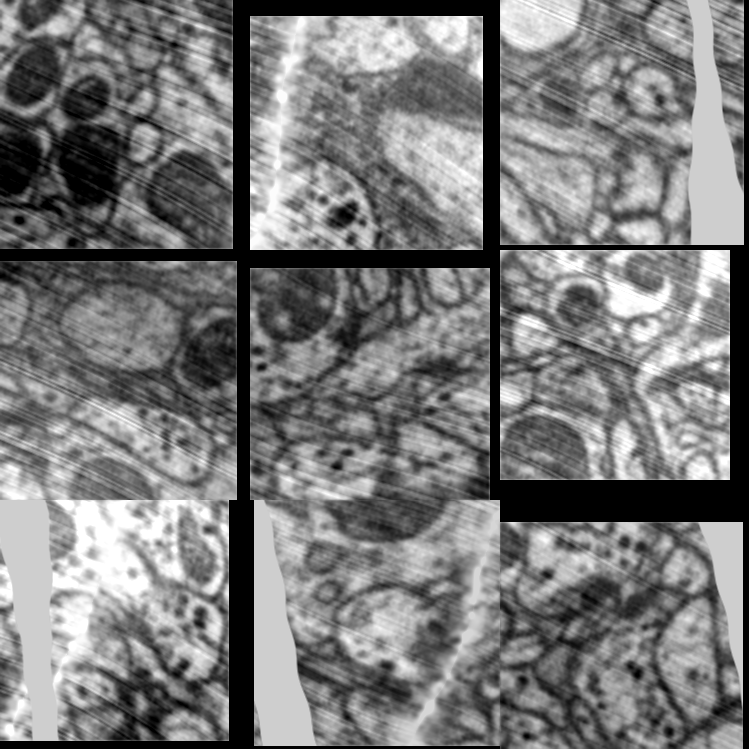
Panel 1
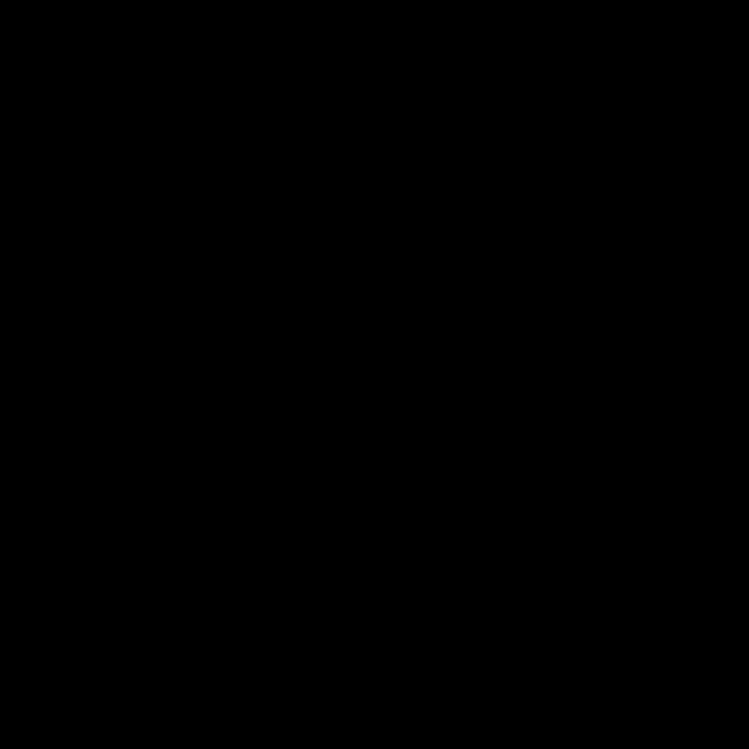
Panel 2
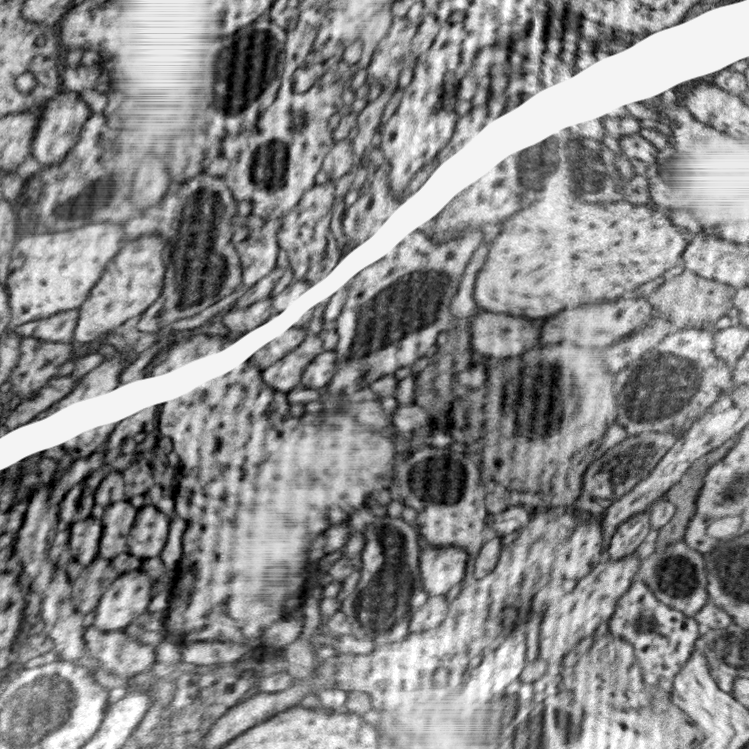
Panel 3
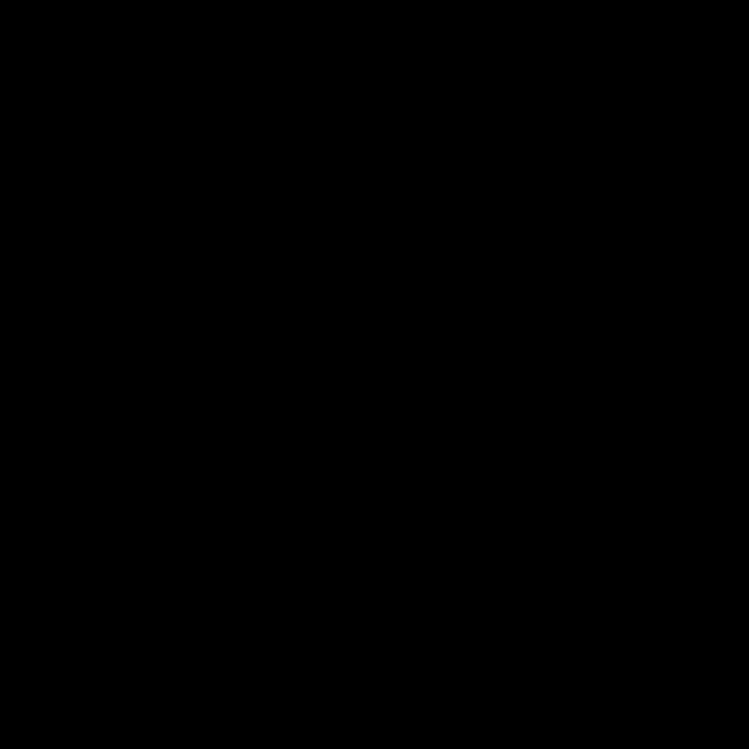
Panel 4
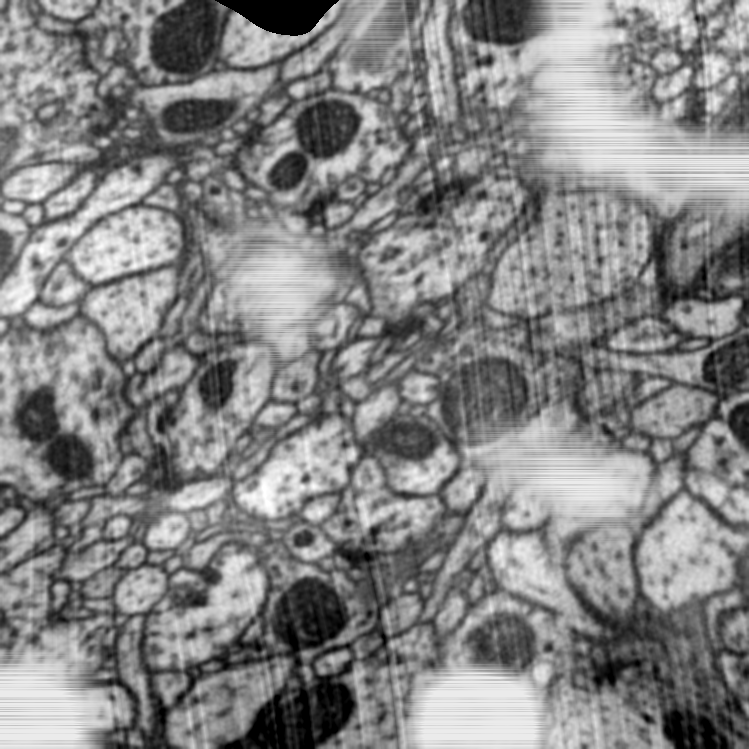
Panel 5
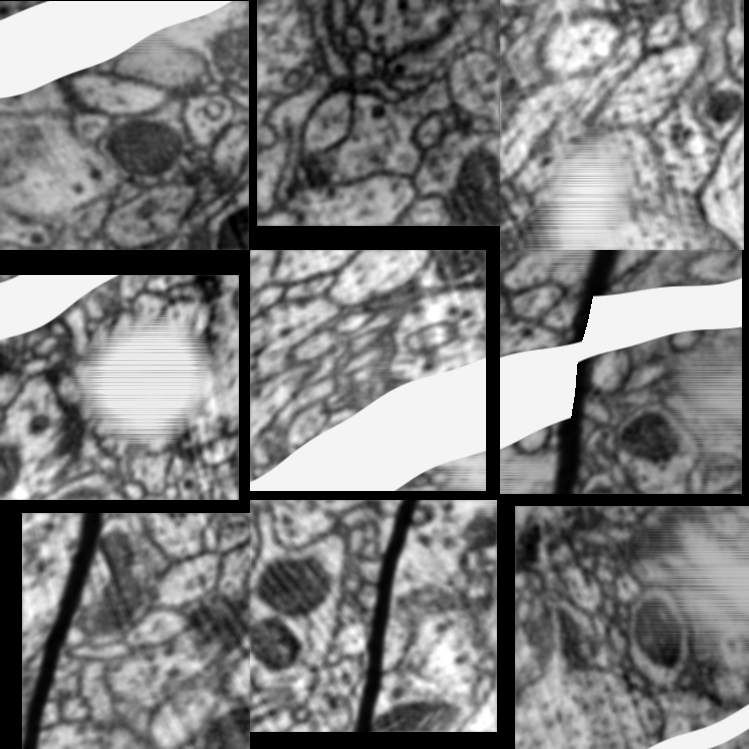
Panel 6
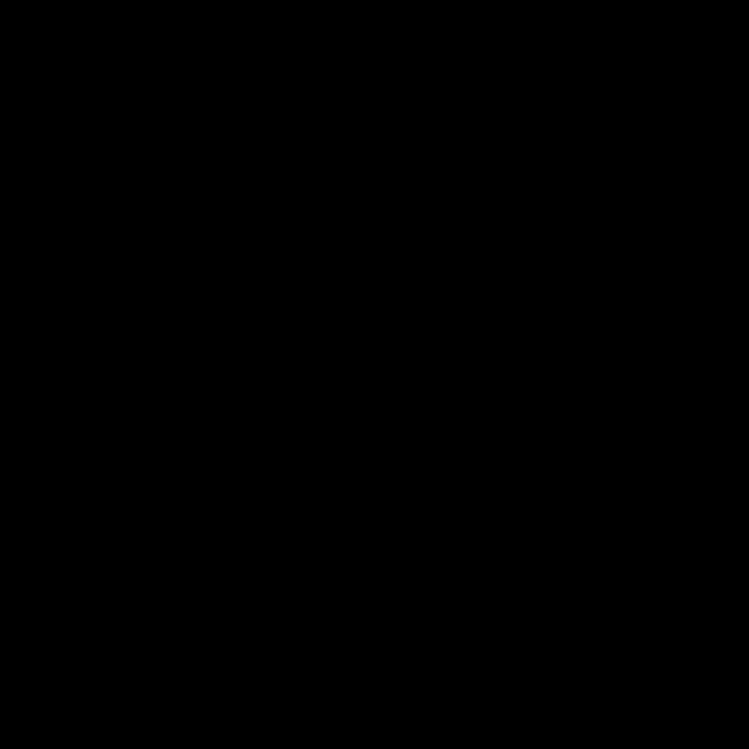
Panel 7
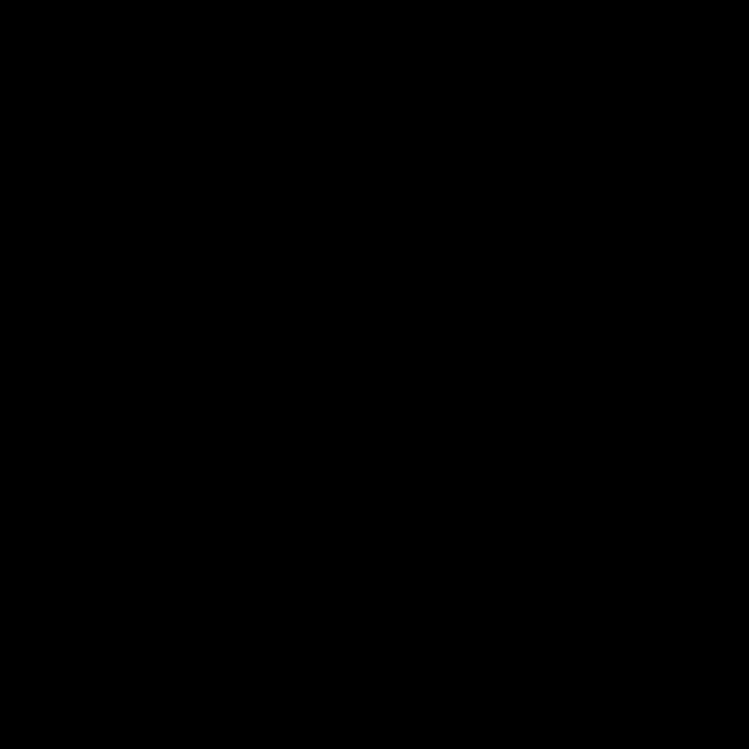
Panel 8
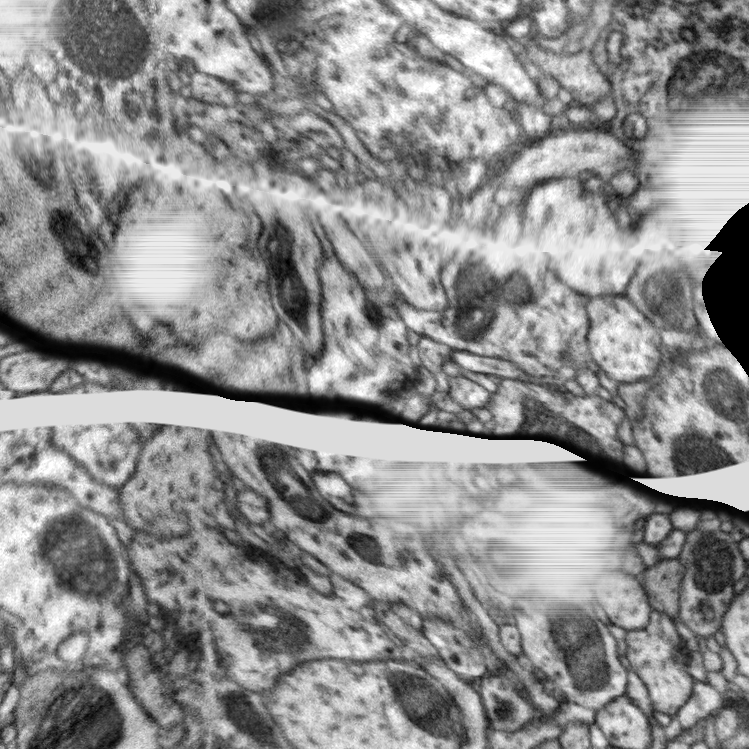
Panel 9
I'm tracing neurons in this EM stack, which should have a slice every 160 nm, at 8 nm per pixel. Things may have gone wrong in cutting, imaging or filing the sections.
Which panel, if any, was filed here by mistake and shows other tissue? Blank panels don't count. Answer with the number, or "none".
1

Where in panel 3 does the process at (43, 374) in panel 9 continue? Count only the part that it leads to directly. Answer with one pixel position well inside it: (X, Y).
(614, 474)

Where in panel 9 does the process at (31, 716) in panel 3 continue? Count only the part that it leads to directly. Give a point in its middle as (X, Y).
(626, 726)

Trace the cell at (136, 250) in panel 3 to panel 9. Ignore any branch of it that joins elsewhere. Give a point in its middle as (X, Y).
(628, 347)

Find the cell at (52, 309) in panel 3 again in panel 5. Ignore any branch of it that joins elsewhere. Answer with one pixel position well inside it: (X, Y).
(142, 237)

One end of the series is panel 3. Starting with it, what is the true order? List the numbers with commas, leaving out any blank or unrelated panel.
3, 6, 5, 9

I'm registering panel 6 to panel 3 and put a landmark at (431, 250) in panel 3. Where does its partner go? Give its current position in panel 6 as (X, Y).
(413, 694)

